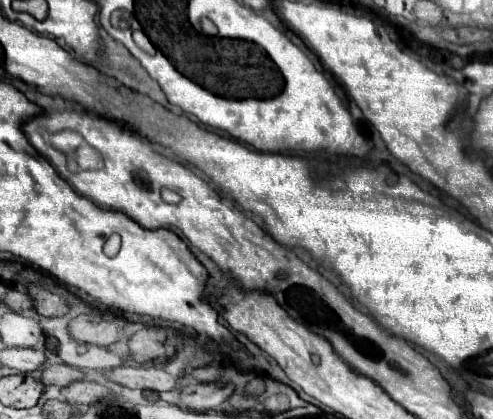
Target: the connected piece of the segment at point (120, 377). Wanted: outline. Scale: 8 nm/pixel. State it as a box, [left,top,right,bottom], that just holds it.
[106,367,178,391]

